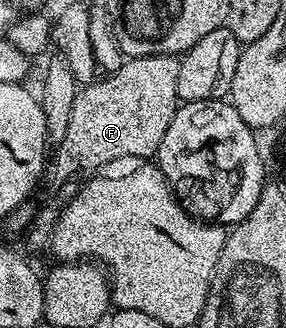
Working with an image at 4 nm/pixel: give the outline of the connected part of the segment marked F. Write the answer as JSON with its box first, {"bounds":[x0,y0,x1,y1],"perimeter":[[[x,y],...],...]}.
{"bounds":[50,54,180,186],"perimeter":[[[171,54],[142,56],[129,58],[123,64],[125,66],[118,67],[109,78],[97,77],[96,81],[81,85],[77,89],[74,104],[70,108],[70,124],[66,128],[66,136],[62,136],[62,140],[55,143],[54,153],[50,158],[50,178],[52,174],[54,185],[64,186],[67,182],[74,181],[79,174],[91,175],[93,172],[103,171],[100,169],[107,162],[116,162],[119,158],[155,159],[162,144],[162,136],[166,136],[166,128],[170,128],[170,120],[174,120],[178,109],[180,58]]]}

